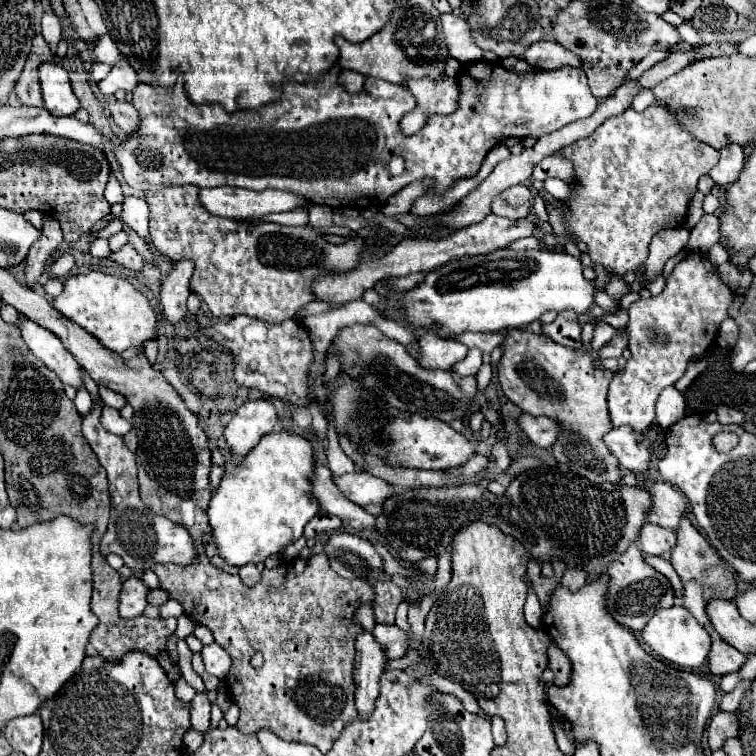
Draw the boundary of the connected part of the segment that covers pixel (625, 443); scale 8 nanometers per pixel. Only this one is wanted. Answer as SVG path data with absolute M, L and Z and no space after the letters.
M629 426L615 428L605 434L605 446L617 456L619 464L635 474L643 474L649 468L649 450L643 444L643 434L631 430Z

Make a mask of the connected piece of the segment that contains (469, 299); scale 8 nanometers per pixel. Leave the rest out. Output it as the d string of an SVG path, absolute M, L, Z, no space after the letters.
M495 250L483 256L467 256L459 260L451 260L427 274L421 286L407 292L405 316L413 326L431 326L433 322L441 326L441 336L455 336L467 330L473 332L501 332L509 328L523 328L535 320L541 320L545 312L561 314L565 310L573 310L575 314L585 314L595 304L595 294L609 284L609 272L601 264L593 264L595 280L587 280L583 276L583 264L579 258L567 252L551 252L551 250Z

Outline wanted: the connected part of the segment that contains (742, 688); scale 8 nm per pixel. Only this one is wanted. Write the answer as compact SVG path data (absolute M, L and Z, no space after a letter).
M741 682L741 684L737 686L737 690L733 690L731 694L725 694L723 700L721 700L721 704L719 704L719 710L725 710L725 712L737 712L739 702L741 702L743 694L749 690L749 686L751 686L751 682Z

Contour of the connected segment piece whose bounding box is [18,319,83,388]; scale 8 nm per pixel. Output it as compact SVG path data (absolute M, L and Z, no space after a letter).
M26 319L19 322L21 334L29 350L49 368L53 370L63 384L71 384L73 388L83 386L81 372L77 360L65 350L61 340L53 336L53 332L41 328L32 320Z

